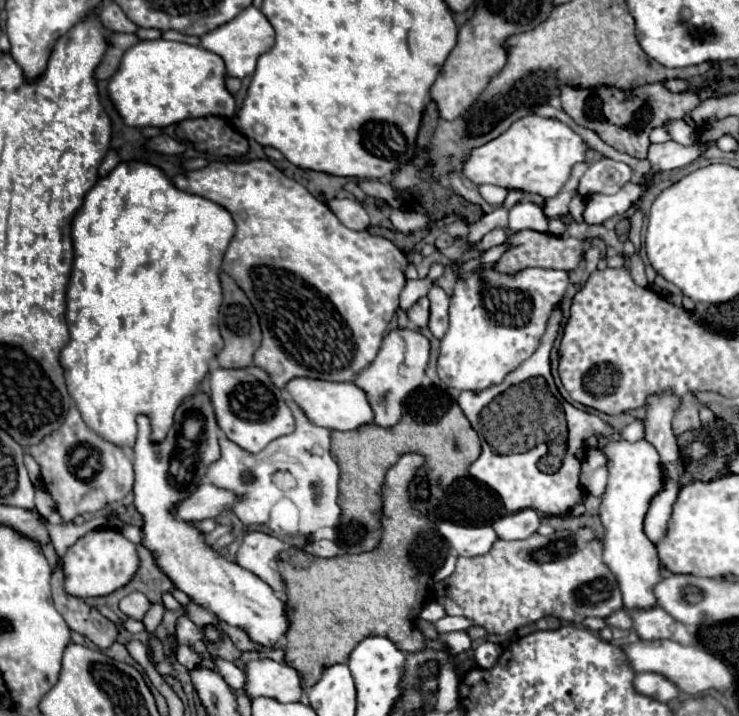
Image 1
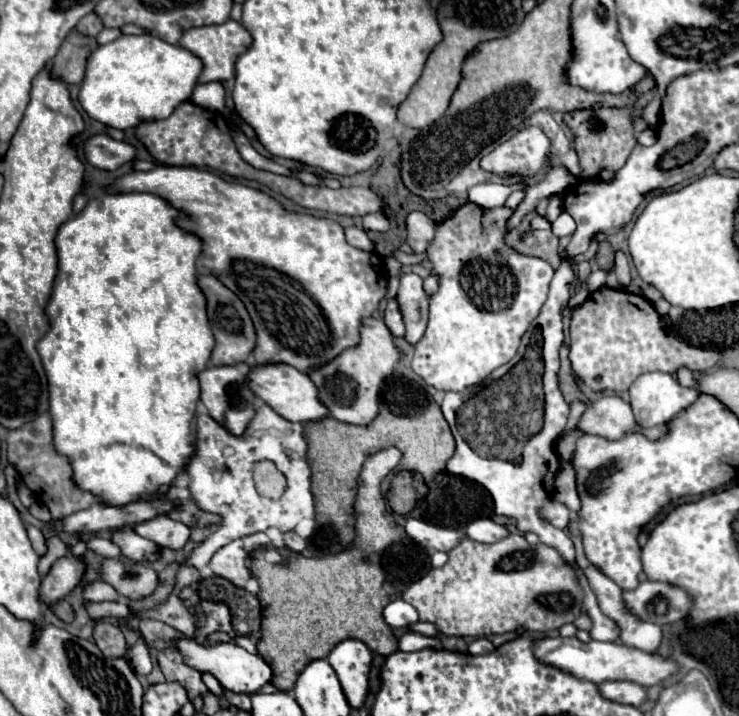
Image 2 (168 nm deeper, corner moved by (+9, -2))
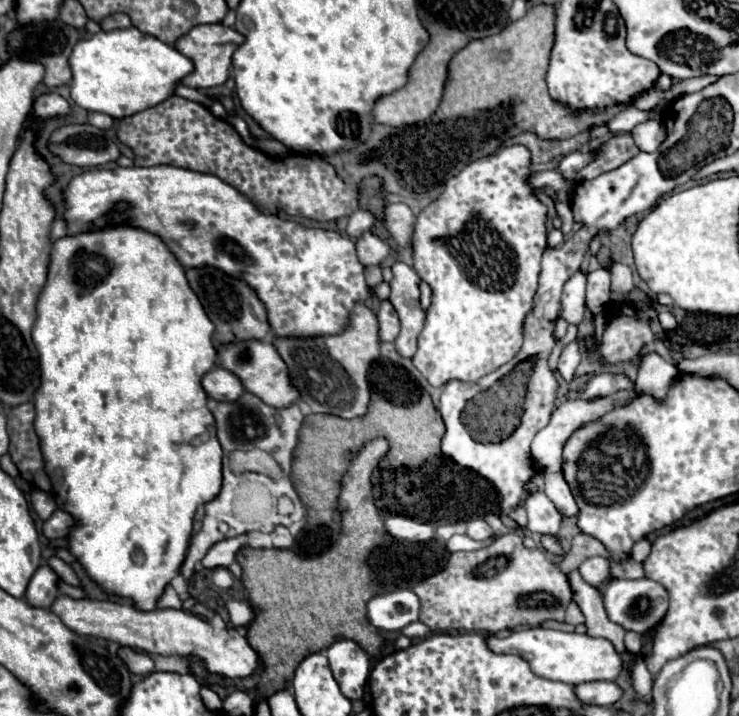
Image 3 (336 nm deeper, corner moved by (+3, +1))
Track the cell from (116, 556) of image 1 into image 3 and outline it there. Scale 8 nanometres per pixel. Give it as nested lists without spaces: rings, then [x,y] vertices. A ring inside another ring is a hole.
[[[42,563],[36,573],[32,575],[28,587],[26,587],[26,601],[32,605],[32,607],[40,607],[40,609],[48,609],[50,603],[56,599],[58,595],[58,575],[46,565]]]

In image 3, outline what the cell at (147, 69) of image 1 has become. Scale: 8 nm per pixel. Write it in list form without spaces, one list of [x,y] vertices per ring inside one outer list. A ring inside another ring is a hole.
[[[136,27],[114,29],[108,33],[100,31],[78,41],[72,47],[68,65],[72,71],[70,97],[74,103],[86,111],[106,113],[114,119],[122,119],[162,103],[172,95],[178,81],[194,71],[188,57],[156,37],[144,35]]]

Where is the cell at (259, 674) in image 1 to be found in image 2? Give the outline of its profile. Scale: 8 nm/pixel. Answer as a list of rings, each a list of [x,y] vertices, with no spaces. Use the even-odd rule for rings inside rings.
[[[192,640],[192,642],[178,642],[178,650],[184,654],[186,664],[196,668],[198,672],[212,672],[226,690],[236,692],[236,694],[246,694],[246,696],[258,694],[260,688],[270,684],[270,680],[272,680],[272,668],[264,662],[264,658],[258,654],[246,652],[244,648],[236,646],[234,642],[226,642],[226,644],[218,644],[214,648],[208,648],[208,646],[202,646]]]

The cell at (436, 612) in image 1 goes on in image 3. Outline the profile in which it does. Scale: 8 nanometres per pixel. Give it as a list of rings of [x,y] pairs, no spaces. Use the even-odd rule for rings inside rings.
[[[396,589],[376,595],[366,603],[368,621],[380,631],[400,631],[418,621],[420,599],[410,589]]]

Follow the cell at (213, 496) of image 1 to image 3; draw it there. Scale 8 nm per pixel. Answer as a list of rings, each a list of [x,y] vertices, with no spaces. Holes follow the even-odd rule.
[[[54,511],[50,519],[44,521],[42,525],[42,533],[46,539],[58,539],[58,537],[66,537],[70,527],[74,525],[74,519],[66,513],[66,511]]]

